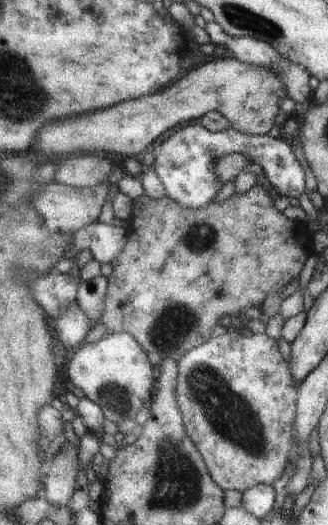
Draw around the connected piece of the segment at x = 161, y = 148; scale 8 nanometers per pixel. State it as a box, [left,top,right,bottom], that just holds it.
[141,123,304,209]

